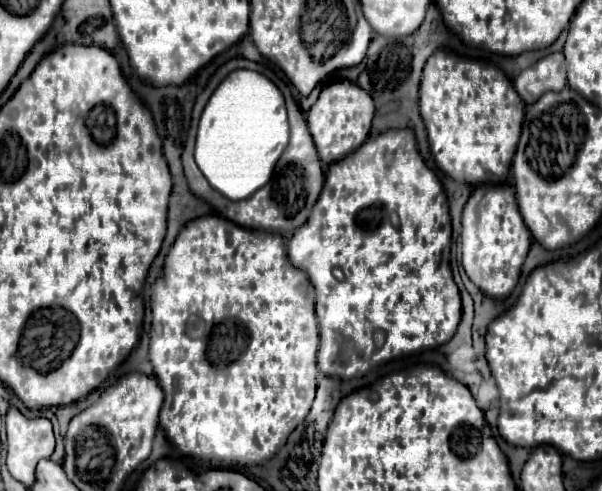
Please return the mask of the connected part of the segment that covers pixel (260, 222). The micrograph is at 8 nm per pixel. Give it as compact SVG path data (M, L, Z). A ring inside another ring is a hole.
M282 85L282 95L286 99L286 107L288 107L288 119L290 119L290 143L288 147L284 149L280 161L276 163L276 171L274 171L274 177L270 179L268 185L264 185L262 189L258 189L252 197L248 199L242 199L242 201L230 201L226 199L222 193L218 193L216 189L210 187L210 183L206 181L206 177L200 173L198 165L194 163L194 137L196 137L196 119L200 117L200 111L202 107L200 105L200 99L196 99L196 107L194 107L194 121L192 121L192 127L190 127L190 133L188 133L188 141L186 141L186 147L184 147L184 153L182 153L182 165L184 165L184 173L186 173L186 179L188 179L188 185L190 185L190 191L208 201L222 217L234 221L236 225L242 225L242 227L248 227L248 229L262 229L262 231L294 231L298 227L302 227L322 191L322 183L324 183L324 173L322 173L322 165L320 165L320 159L316 155L316 147L314 147L314 141L312 141L312 135L308 131L308 125L306 125L306 119L304 119L304 113L300 111L300 107L296 105L296 101L292 99L290 95L290 89L286 89L286 85Z

